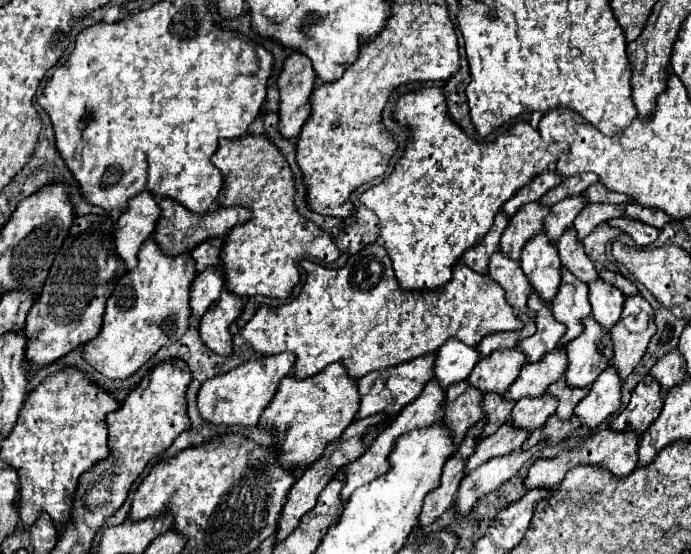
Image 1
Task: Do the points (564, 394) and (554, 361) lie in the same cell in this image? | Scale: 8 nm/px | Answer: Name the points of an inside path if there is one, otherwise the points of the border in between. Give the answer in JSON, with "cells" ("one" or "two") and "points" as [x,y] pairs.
{"cells":"two","points":[[547,392],[548,387],[552,385],[552,383],[556,383],[558,379],[561,379],[563,376],[565,376]]}

